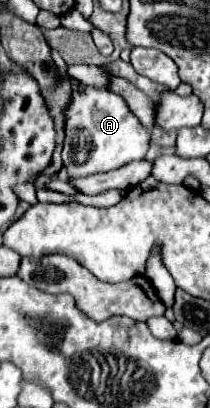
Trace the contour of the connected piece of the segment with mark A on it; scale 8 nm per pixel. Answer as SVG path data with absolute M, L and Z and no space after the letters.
M84 87L82 93L72 93L74 101L66 111L66 139L62 149L62 161L70 179L96 175L118 169L130 161L144 159L148 151L150 131L130 111L126 101L108 91Z

